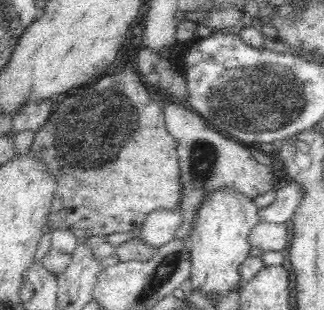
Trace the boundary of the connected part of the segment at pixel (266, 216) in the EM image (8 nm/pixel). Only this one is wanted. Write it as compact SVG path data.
M284 182L276 188L277 196L269 206L259 209L259 221L261 223L282 224L290 220L295 214L304 188L296 182Z

